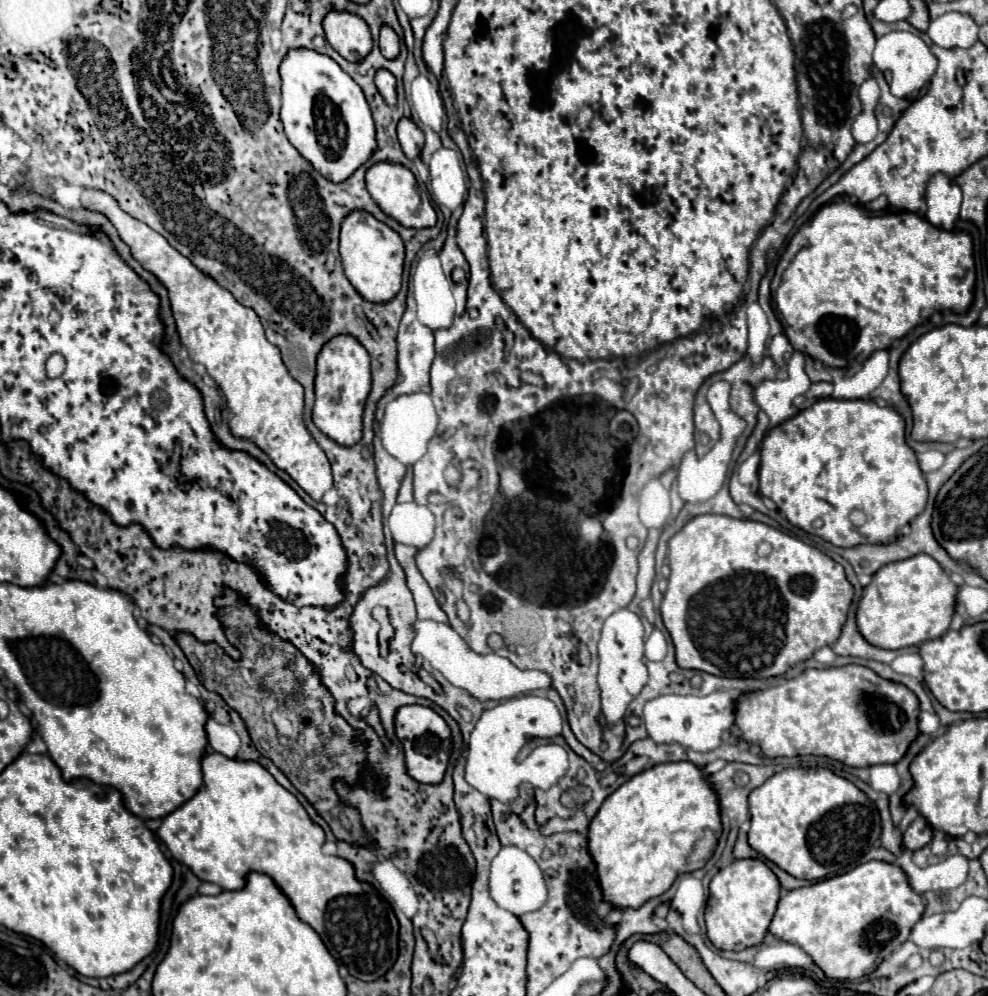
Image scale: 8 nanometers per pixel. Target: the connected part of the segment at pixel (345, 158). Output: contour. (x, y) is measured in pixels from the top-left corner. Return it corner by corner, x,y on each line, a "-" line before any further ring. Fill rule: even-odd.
292,48
280,62
280,118
288,140
328,180
346,180
376,148
374,120
362,88
330,56
310,48

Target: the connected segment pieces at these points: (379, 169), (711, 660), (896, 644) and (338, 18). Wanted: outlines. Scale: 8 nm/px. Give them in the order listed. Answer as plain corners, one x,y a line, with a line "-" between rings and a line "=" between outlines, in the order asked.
376,162
366,170
366,188
372,194
374,202
394,220
408,228
426,228
436,224
436,212
432,208
432,202
420,194
418,182
414,174
404,166
396,162
=
716,514
692,518
670,538
668,562
670,578
660,614
676,648
676,664
714,676
770,678
784,674
790,666
810,658
816,648
836,642
852,602
852,586
838,562
794,536
748,518
=
932,556
912,558
882,566
856,606
856,626
868,644
884,650
900,650
942,636
954,614
958,586
948,578
=
330,10
322,20
330,46
346,60
362,60
372,48
368,24
350,12

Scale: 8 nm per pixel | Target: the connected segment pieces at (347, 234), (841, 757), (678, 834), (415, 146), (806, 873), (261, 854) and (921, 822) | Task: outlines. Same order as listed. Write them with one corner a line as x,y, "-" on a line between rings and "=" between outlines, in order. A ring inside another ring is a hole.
352,210
342,220
340,256
342,256
346,278
366,300
372,302
392,300
392,296
396,296
396,292
400,290
402,266
404,266
404,242
392,228
376,220
370,212
=
848,664
848,666
836,666
836,668
824,668
824,670
804,670
802,674
798,674
796,678
784,680
776,686
764,688
764,690
754,690
754,692
746,692
740,694
736,698
736,710
734,710
734,726
740,728
740,742
746,744
756,744
760,748
760,752
768,758
778,758
778,756
804,756
804,754
814,754
814,756
826,756
832,760
838,760
846,766
858,766
858,768
868,768
874,764
896,764
904,752
908,750
910,742
916,738
918,734
918,698
904,688
902,684
892,684
890,680
884,680
880,676
876,676
876,672
872,672
870,668
864,666
856,666
856,664
=
692,762
656,764
626,780
604,800
588,830
588,852
596,864
602,898
614,908
624,910
640,908
650,898
664,894
676,876
704,866
704,862
690,862
688,858
706,828
720,830
720,810
716,808
716,794
708,788
708,778
=
402,118
398,122
398,140
400,140
400,146
404,150
404,154
408,158
416,158
422,150
422,144
424,144
424,134
422,130
416,126
416,122
412,118
=
828,768
782,770
774,774
772,778
768,778
762,786
750,792
748,806
750,806
750,816
752,816
748,844
766,860
774,862
778,868
782,868
794,878
820,880
820,878
844,874
858,864
858,858
864,852
868,852
868,848
878,846
880,816
876,812
876,806
850,780
836,776
=
208,752
202,756
202,776
204,782
198,792
164,816
156,830
156,836
166,844
170,854
186,864
200,880
214,882
224,890
242,888
248,872
272,876
276,886
294,906
298,918
318,932
328,952
344,964
352,976
360,980
376,980
384,976
398,956
398,920
390,904
374,886
354,878
354,868
348,860
322,854
324,830
308,818
302,804
254,760
226,758
220,752
=
918,816
902,834
902,846
910,852
920,850
922,846
926,846
932,838
932,828
926,824
926,820
922,816

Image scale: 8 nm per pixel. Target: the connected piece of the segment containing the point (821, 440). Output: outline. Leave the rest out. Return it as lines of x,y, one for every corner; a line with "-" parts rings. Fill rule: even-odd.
834,398
816,400
810,408
800,410
764,436
760,444
758,490
762,496
774,500
790,524
844,548
856,544
888,544
896,540
898,530
924,510
928,496
916,454
906,444
902,416
890,406
880,406
874,400
-
852,510
862,510
866,514
862,526
852,524

